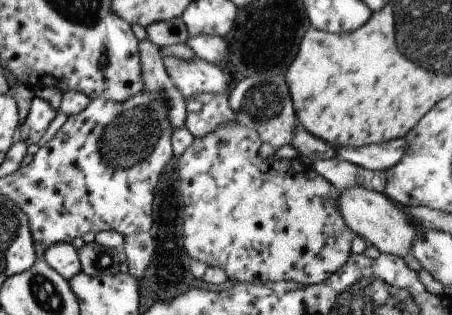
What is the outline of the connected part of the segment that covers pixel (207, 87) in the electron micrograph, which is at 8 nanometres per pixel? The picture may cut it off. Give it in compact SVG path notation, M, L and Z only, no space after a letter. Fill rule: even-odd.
M162 57L162 65L166 74L172 79L174 87L180 91L182 99L186 100L198 93L212 93L224 95L228 98L230 93L230 76L212 63L193 58L190 61L182 61L177 57Z

